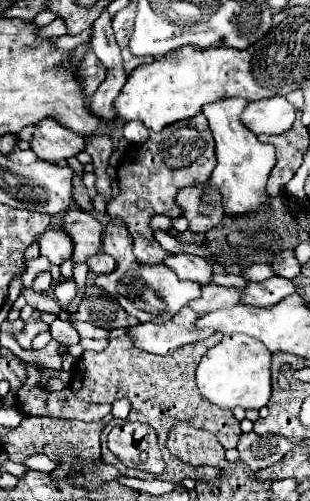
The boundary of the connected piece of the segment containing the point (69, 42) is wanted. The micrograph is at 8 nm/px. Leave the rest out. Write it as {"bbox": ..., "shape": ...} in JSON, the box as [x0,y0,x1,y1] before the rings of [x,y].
{"bbox":[50,31,92,49],"shape":[[[86,31],[86,33],[80,33],[80,35],[76,35],[76,37],[70,37],[70,35],[62,35],[62,37],[52,37],[50,41],[54,43],[54,47],[60,47],[60,49],[74,49],[76,45],[80,45],[80,41],[84,43],[88,37],[92,37],[90,35],[90,31]]]}

